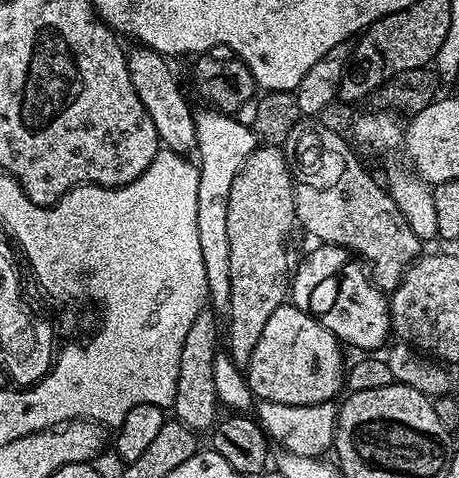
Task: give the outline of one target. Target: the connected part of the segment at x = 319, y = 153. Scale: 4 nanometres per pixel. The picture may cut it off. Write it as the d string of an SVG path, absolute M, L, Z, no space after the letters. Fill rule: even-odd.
M296 122L281 145L295 182L298 227L316 236L319 244L336 244L354 254L365 265L373 283L390 294L399 284L403 269L420 255L421 242L409 230L409 222L397 210L390 192L363 169L355 157L356 149L333 129L315 123L319 122Z

